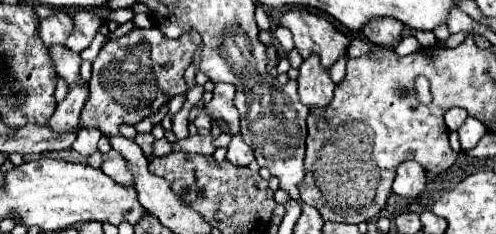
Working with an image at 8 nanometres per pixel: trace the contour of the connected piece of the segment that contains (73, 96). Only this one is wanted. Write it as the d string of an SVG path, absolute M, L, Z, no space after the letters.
M79 79L75 85L69 87L67 97L57 105L53 117L49 119L49 125L57 131L77 131L77 119L81 113L81 107L85 105L85 99L89 95L89 85L85 79Z

